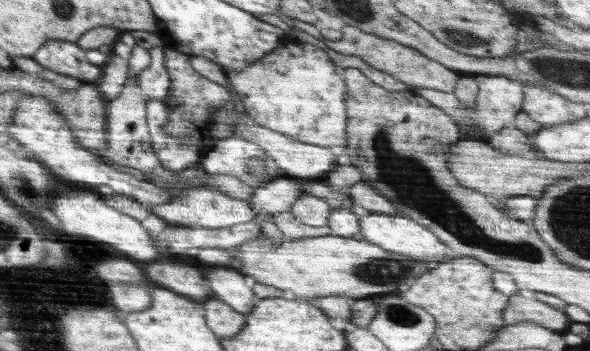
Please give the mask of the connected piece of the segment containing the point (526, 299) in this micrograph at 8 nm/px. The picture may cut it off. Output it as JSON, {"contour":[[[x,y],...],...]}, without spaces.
{"contour":[[[526,292],[514,293],[503,310],[503,318],[508,325],[518,322],[533,322],[548,330],[565,333],[570,326],[570,320],[564,312],[540,302]]]}

